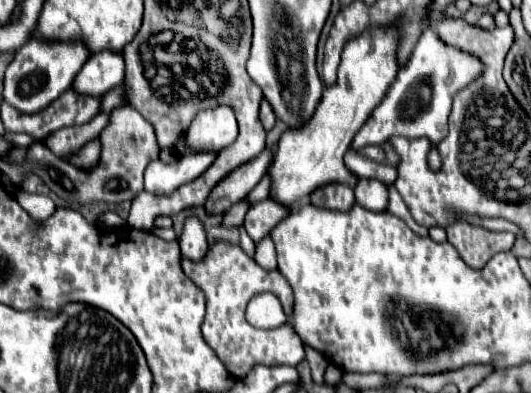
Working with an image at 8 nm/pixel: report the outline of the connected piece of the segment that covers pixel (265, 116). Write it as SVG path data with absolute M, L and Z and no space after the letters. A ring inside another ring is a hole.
M262 99L262 105L260 105L260 121L262 121L262 125L264 125L266 131L270 131L270 129L274 127L274 121L276 121L274 111L272 111L272 107L268 105L266 99Z

